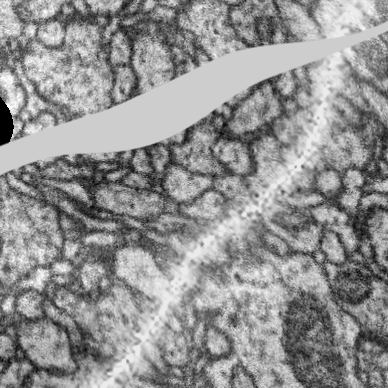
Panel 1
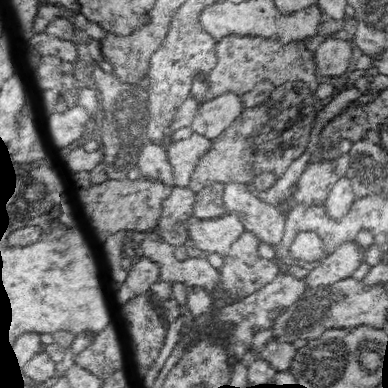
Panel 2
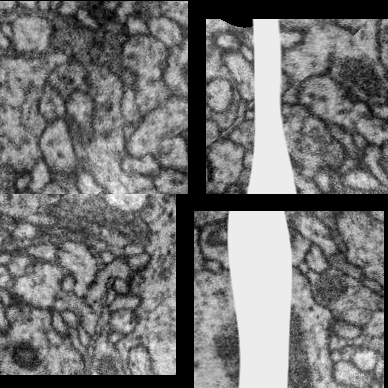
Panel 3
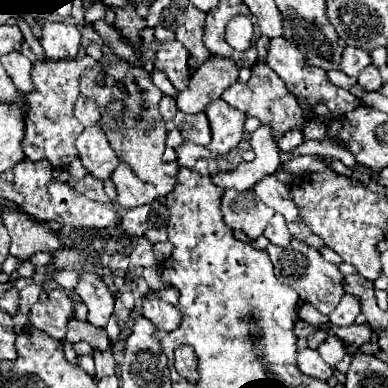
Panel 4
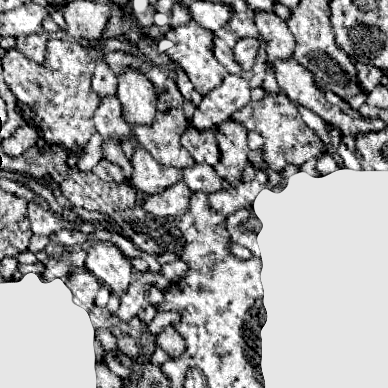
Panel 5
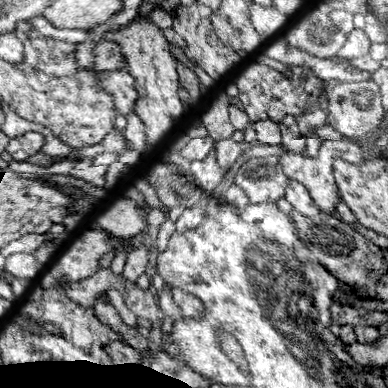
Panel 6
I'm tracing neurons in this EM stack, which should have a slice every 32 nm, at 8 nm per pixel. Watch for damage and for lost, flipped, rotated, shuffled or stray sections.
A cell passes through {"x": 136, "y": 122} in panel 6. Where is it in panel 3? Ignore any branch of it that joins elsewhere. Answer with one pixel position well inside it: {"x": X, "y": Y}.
{"x": 71, "y": 187}

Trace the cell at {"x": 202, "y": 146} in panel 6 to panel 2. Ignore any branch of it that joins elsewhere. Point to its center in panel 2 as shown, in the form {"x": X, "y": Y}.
{"x": 153, "y": 163}

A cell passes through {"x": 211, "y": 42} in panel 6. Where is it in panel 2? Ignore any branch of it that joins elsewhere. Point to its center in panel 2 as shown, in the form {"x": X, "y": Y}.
{"x": 314, "y": 185}

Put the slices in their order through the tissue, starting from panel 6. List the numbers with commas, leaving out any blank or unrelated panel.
6, 1, 5, 3, 4, 2

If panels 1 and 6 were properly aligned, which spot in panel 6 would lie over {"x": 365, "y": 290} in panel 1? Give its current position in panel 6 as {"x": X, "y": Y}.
{"x": 344, "y": 248}

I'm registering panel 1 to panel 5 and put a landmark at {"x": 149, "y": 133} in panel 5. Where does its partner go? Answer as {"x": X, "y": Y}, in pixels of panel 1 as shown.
{"x": 180, "y": 148}

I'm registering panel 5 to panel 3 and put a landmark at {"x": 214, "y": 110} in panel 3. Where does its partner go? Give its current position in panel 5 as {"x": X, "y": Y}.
{"x": 242, "y": 68}

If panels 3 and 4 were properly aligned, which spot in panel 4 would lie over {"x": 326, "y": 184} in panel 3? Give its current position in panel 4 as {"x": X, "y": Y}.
{"x": 287, "y": 151}

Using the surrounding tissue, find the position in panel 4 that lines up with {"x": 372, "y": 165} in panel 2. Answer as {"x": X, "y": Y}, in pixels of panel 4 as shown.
{"x": 169, "y": 6}

